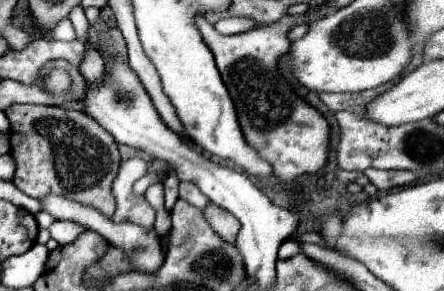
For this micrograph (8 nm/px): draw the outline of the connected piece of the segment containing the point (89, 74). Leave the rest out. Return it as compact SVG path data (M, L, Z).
M86 54L80 72L82 72L82 76L88 82L96 82L104 74L104 60L102 60L102 56L100 58L88 58L88 54Z

